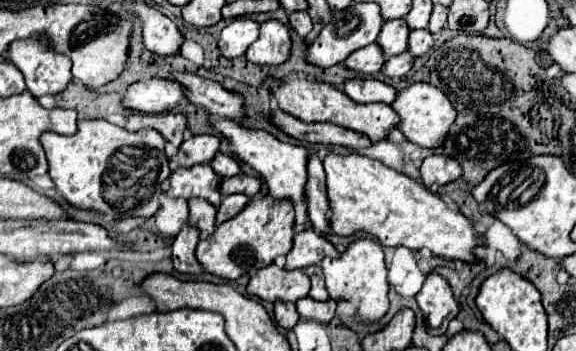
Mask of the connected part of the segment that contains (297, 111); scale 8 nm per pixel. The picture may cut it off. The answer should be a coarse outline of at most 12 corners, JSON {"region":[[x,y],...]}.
{"region":[[267,78],[279,108],[385,138],[389,104],[355,104],[333,84]]}

